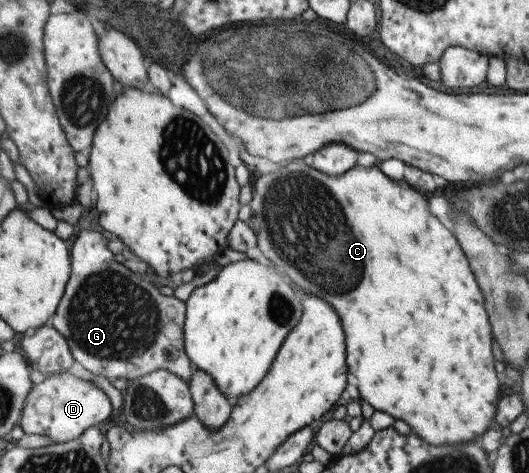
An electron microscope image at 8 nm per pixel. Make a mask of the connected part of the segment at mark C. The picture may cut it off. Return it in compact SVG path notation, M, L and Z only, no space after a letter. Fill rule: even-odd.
M296 160L288 162L274 172L269 172L269 175L263 175L259 181L256 181L250 205L255 217L258 247L263 255L271 259L277 267L281 267L281 270L293 279L295 285L303 287L303 291L325 299L335 307L335 311L339 311L339 317L343 319L343 327L347 331L348 371L357 388L360 401L366 401L374 410L391 413L395 419L403 419L425 443L436 446L463 443L467 442L467 439L479 441L483 431L493 424L492 417L499 393L499 379L493 369L493 355L491 355L491 329L487 315L483 311L481 293L473 281L469 265L461 249L457 247L453 235L429 213L425 197L401 181L391 181L377 167L351 167L347 175L329 177L317 171L315 166L298 163ZM307 239L315 239L315 253L309 249Z

